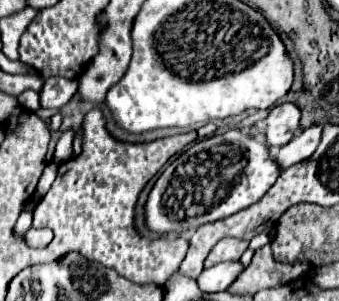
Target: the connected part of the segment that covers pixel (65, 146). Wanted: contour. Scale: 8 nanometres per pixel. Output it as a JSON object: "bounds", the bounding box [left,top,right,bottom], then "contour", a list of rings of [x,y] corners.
{"bounds":[52,131,74,165],"contour":[[[72,131],[62,133],[62,137],[60,137],[58,143],[56,143],[54,155],[52,155],[52,163],[60,165],[60,163],[64,163],[64,161],[68,161],[68,159],[72,157],[72,137],[74,137]]]}

